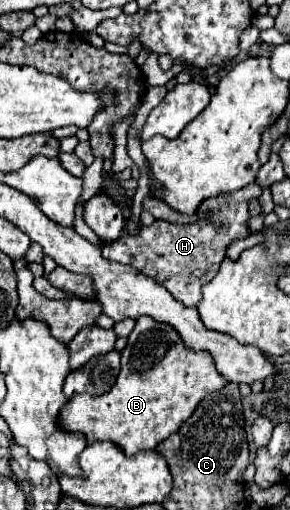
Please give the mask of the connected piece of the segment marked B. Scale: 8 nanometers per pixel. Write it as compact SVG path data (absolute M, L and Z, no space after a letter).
M144 315L136 319L126 351L122 351L122 369L116 385L100 397L90 399L90 395L76 395L76 399L70 399L60 411L60 425L68 431L84 433L88 445L94 441L112 441L120 445L126 455L134 455L138 451L156 449L156 445L184 425L206 395L220 391L226 383L228 381L216 371L208 351L184 347L174 327L156 323L156 319Z

